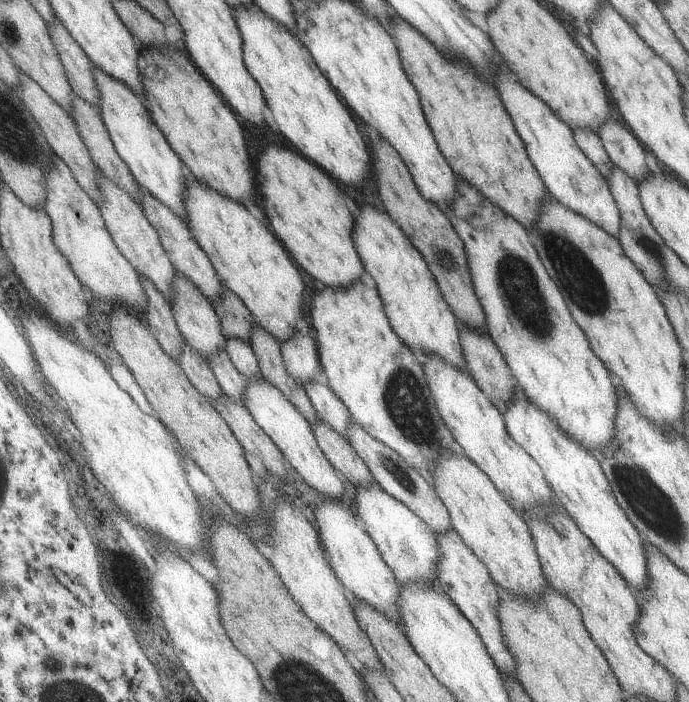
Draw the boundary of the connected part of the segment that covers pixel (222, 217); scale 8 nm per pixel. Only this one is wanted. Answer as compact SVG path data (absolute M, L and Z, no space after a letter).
M189 177L184 202L188 228L210 259L221 282L242 299L256 324L273 334L280 342L289 339L290 335L297 331L298 321L303 318L300 308L304 284L300 272L294 266L294 260L286 254L278 238L268 230L265 222L258 220L242 203L225 197L196 178Z

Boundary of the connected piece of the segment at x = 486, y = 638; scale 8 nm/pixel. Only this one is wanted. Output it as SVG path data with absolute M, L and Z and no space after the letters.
M454 530L436 535L438 554L441 561L437 566L437 582L441 590L470 621L480 635L490 658L506 677L515 678L515 660L502 636L497 608L500 590L489 575L487 566L466 546Z

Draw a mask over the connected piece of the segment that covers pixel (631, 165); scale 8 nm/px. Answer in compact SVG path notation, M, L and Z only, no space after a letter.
M608 119L599 126L597 134L614 166L625 170L638 183L649 177L652 172L644 160L642 145L630 131Z

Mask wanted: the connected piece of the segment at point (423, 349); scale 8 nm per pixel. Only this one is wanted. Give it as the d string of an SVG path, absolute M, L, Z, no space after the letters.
M364 204L354 218L353 241L356 252L364 270L376 282L376 289L392 330L416 356L420 356L420 360L424 356L436 356L466 371L458 320L442 296L422 253L386 211Z

